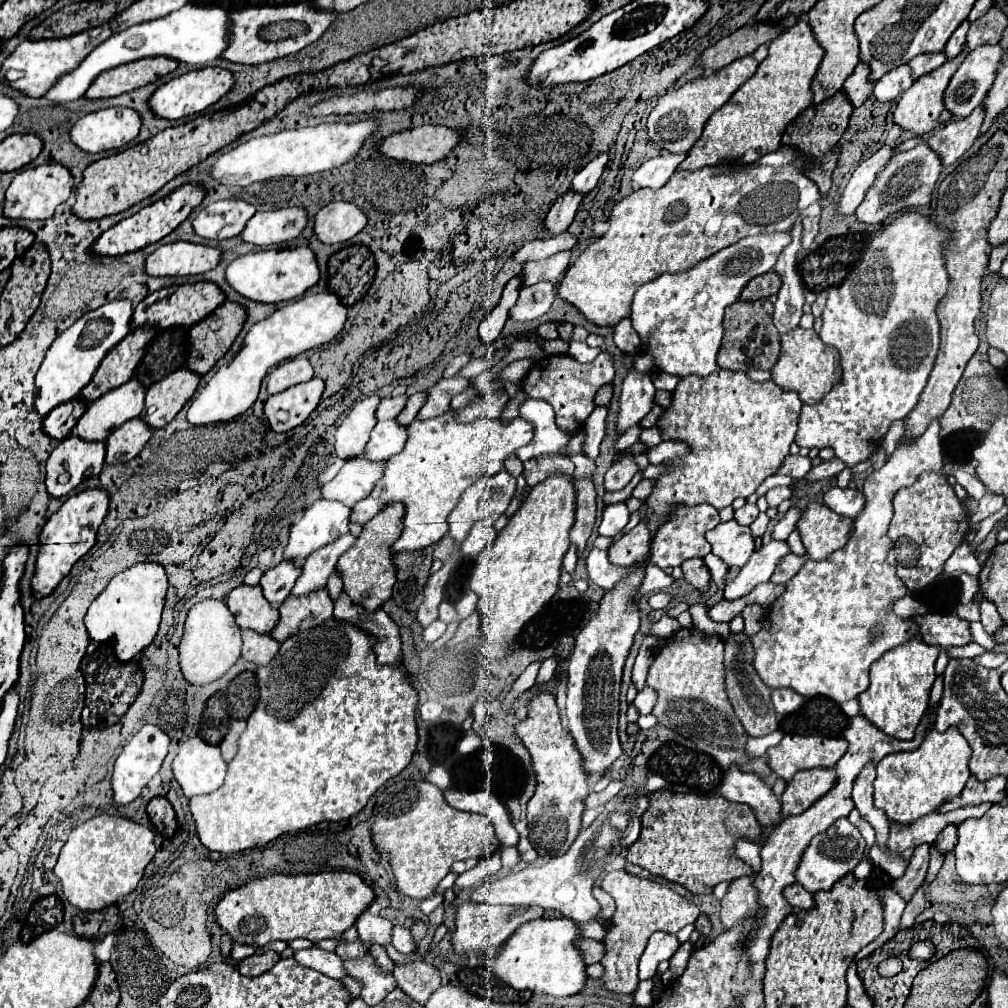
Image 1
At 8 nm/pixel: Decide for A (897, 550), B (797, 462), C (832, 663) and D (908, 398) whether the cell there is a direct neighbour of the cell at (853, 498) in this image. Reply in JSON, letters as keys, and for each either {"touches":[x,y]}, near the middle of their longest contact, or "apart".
{"A":"apart","B":"apart","C":{"touches":[863,507]},"D":{"touches":[840,487]}}

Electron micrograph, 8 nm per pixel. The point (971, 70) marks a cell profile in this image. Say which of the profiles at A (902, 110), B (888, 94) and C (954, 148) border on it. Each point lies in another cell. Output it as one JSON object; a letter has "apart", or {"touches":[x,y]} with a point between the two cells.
{"A":{"touches":[948,83]},"B":"apart","C":{"touches":[970,112]}}

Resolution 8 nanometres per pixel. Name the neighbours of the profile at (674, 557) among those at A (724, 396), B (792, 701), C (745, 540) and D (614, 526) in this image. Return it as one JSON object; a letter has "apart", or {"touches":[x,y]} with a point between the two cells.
{"A":{"touches":[684,504]},"B":"apart","C":{"touches":[707,539]},"D":"apart"}

